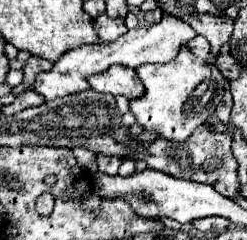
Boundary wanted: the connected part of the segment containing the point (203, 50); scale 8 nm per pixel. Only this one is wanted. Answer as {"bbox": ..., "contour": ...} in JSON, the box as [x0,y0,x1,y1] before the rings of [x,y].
{"bbox":[187,35,209,61],"contour":[[[201,35],[193,37],[191,41],[187,41],[187,47],[189,47],[189,51],[193,51],[203,61],[209,61],[209,41],[205,37],[201,37]]]}

